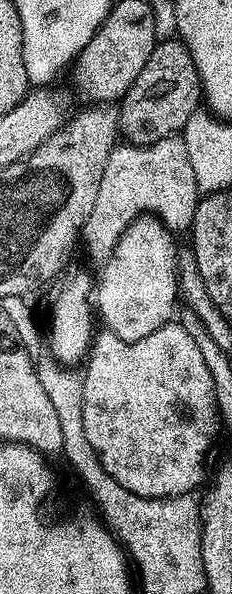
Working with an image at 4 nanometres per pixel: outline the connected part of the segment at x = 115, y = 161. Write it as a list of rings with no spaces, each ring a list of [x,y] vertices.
[[[180,135],[149,145],[118,143],[111,158],[107,158],[107,167],[103,169],[103,182],[99,182],[95,210],[91,210],[83,229],[83,242],[85,238],[90,254],[98,262],[104,262],[109,259],[129,225],[150,214],[172,233],[188,233],[193,227],[198,199],[191,158],[187,158],[187,146]]]

